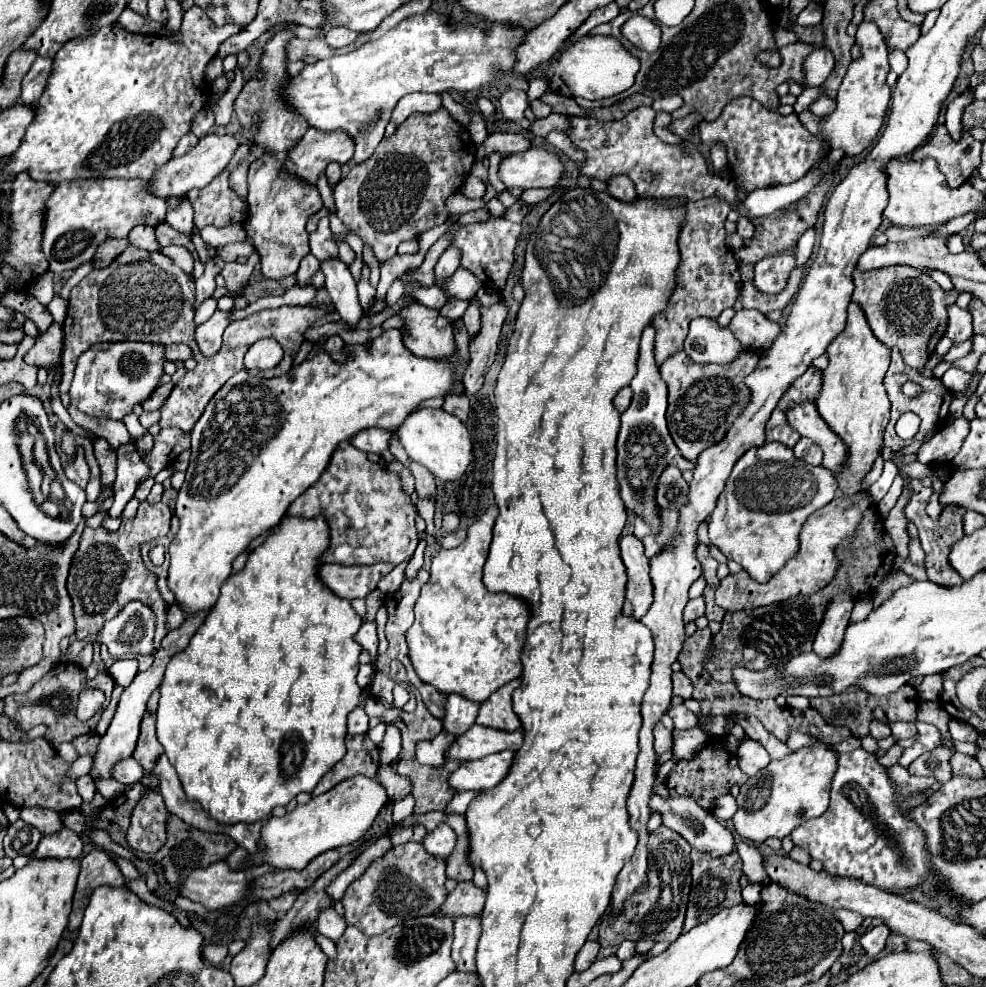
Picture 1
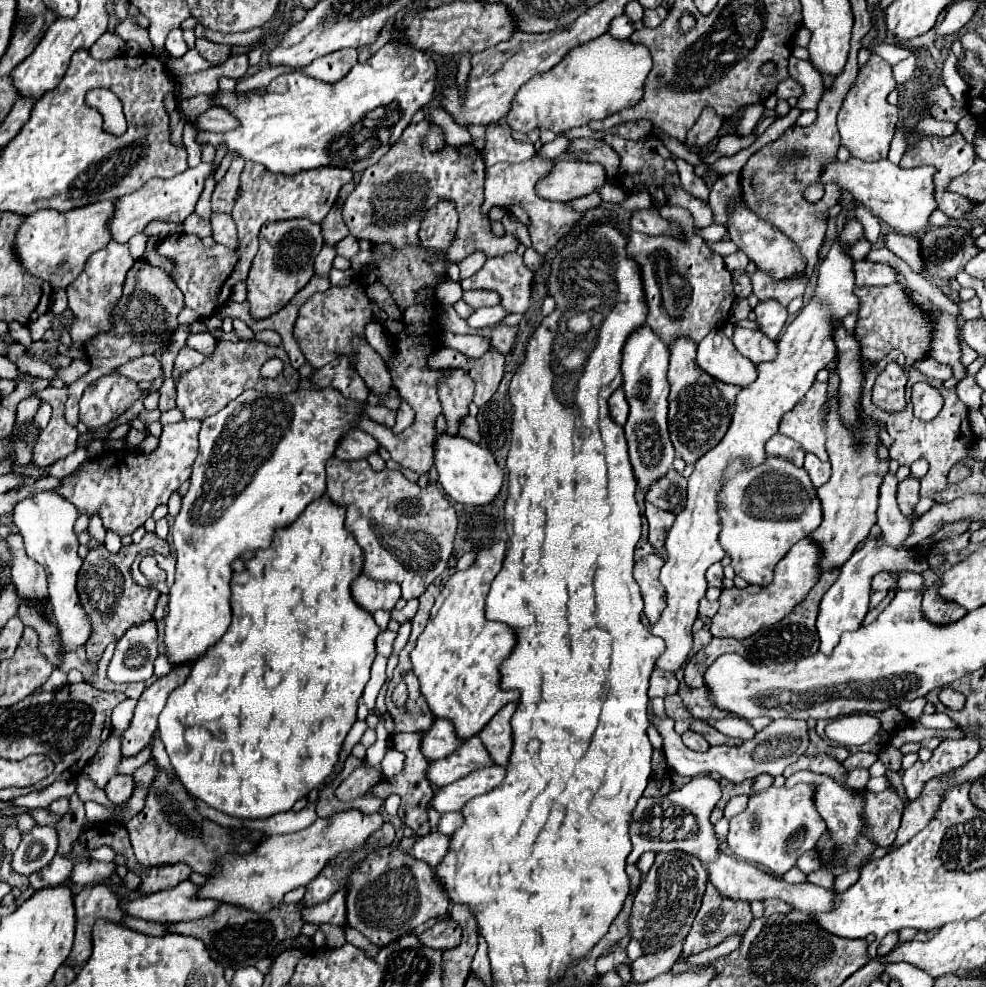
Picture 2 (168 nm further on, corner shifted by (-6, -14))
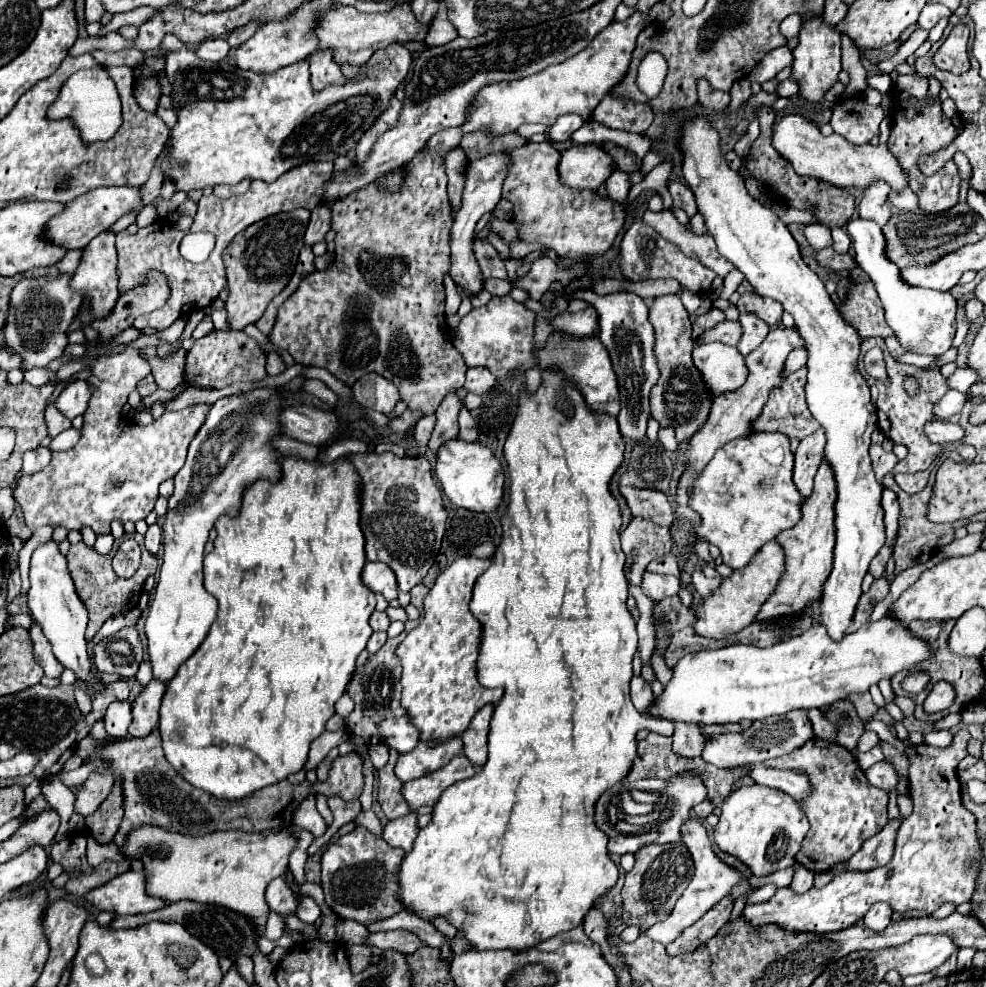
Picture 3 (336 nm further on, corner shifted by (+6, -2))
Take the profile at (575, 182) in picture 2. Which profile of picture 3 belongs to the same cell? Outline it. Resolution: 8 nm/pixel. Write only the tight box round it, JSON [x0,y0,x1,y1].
[558,145,616,189]

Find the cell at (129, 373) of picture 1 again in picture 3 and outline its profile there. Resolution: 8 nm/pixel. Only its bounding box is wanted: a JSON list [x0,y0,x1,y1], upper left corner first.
[56,381,90,419]

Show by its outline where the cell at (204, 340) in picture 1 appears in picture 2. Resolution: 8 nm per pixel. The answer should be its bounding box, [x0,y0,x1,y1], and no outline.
[172,345,208,379]

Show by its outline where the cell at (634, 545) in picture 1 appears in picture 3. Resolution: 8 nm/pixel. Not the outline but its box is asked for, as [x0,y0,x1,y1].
[642,573,680,599]

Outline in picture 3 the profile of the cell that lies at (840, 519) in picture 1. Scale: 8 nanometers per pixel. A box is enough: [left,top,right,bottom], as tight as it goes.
[690,541,784,639]

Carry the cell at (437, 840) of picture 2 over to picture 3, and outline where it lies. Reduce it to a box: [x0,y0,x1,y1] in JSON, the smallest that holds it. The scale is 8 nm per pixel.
[382,811,420,853]

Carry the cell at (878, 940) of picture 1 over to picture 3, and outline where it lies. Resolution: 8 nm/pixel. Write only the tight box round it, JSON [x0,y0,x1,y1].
[862,903,892,931]

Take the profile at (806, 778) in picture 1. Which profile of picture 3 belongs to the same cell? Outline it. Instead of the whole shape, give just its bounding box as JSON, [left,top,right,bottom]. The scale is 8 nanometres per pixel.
[714,785,808,877]

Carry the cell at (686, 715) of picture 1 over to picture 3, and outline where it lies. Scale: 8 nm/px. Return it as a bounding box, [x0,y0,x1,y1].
[672,723,706,757]

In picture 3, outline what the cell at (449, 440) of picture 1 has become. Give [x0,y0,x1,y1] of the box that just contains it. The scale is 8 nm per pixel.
[436,439,504,513]

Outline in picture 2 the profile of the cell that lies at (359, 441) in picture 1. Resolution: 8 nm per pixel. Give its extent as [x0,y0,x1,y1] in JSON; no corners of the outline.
[336,431,378,461]

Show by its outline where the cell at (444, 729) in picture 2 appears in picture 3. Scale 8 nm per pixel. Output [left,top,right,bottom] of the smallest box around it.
[378,715,420,753]

